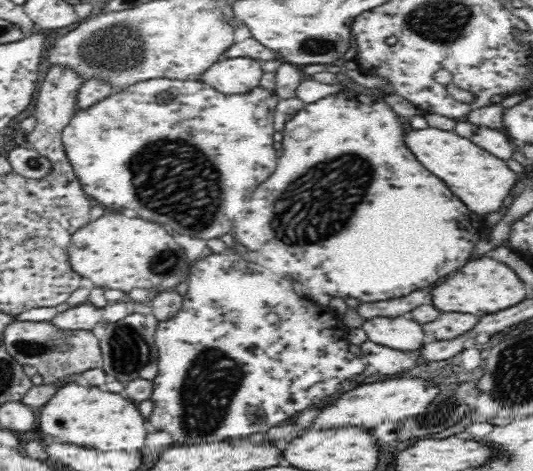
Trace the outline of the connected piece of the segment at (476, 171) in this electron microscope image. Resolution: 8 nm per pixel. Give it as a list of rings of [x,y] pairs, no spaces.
[[[433,126],[423,130],[407,130],[405,136],[407,136],[407,148],[411,148],[415,159],[419,160],[429,172],[439,176],[471,212],[484,215],[497,212],[503,206],[503,200],[513,188],[517,174],[511,172],[501,158],[491,156],[489,152],[481,150],[467,138],[461,138],[447,130],[437,130]]]

